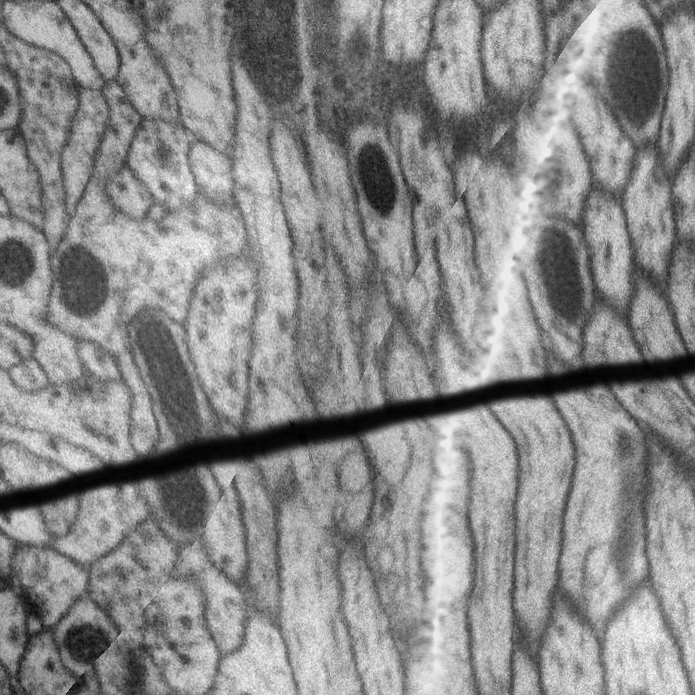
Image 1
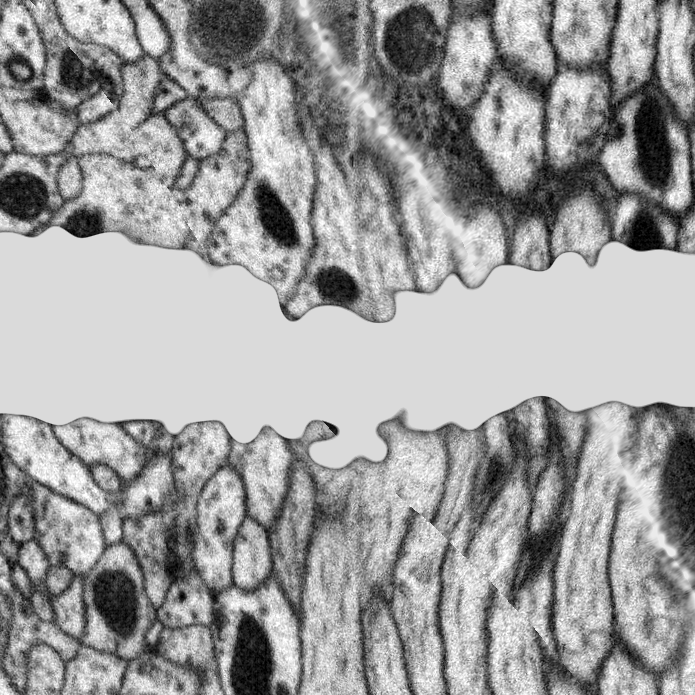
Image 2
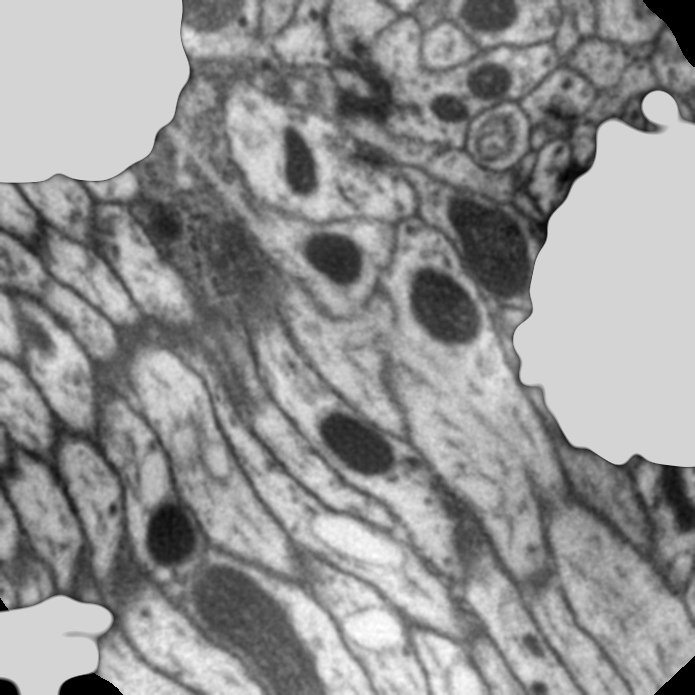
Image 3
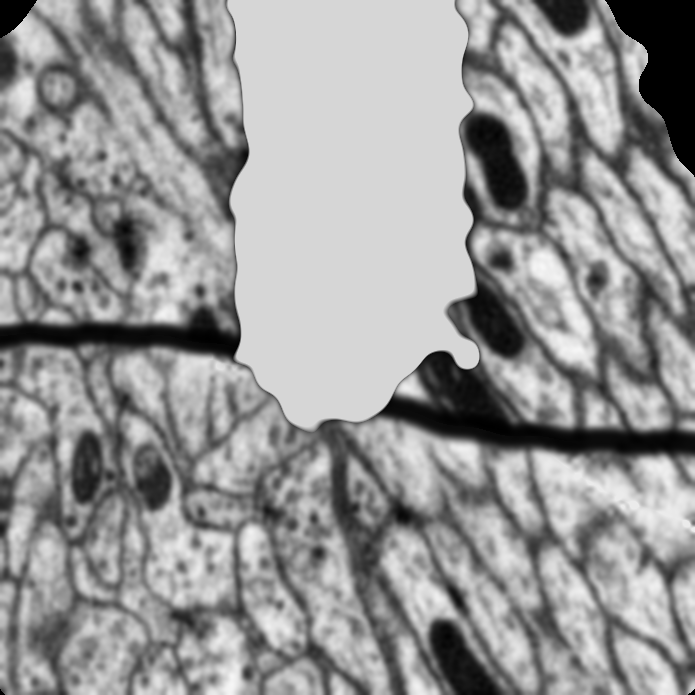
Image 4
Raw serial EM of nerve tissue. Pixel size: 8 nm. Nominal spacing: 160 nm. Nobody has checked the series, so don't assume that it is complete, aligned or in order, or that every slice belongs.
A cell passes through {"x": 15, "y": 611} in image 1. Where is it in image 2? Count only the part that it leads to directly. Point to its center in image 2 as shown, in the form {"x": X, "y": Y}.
{"x": 28, "y": 558}

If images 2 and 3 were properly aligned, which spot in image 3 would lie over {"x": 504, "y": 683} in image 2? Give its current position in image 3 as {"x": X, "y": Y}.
{"x": 448, "y": 662}

